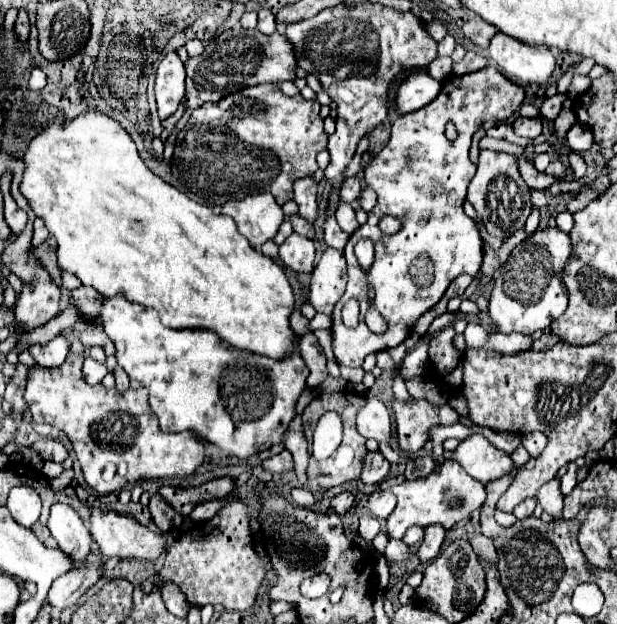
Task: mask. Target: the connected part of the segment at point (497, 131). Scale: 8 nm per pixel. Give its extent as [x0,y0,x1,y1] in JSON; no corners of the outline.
[486,123,528,147]

